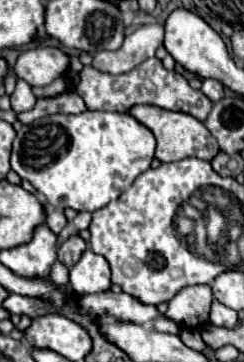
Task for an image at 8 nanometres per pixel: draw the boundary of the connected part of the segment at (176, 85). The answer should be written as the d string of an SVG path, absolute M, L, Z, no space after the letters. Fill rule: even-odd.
M156 57L140 63L138 67L134 67L128 73L122 73L122 75L102 73L102 71L94 69L92 65L86 65L80 71L80 79L78 79L78 85L74 87L74 91L84 99L88 109L100 109L100 111L128 113L134 105L154 105L154 107L160 107L166 111L188 113L204 123L212 109L212 101L208 101L208 97L204 97L202 91L192 89L188 85L186 77L180 75L178 71L164 69L162 61ZM150 87L152 87L152 91L150 91Z

